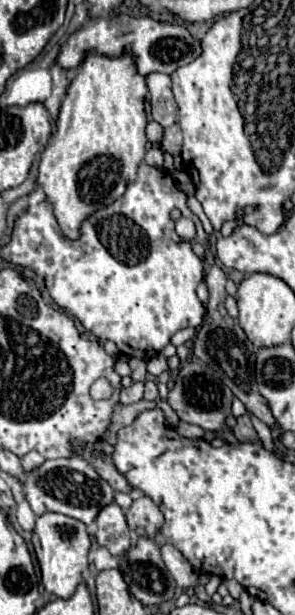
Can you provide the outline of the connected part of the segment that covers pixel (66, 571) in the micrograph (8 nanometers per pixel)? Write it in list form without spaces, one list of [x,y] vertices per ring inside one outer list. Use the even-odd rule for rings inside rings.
[[[45,513],[37,519],[37,527],[33,531],[33,549],[41,567],[43,587],[49,593],[57,595],[59,599],[69,599],[75,593],[77,585],[83,583],[83,571],[89,565],[89,545],[91,541],[87,535],[87,527],[81,521],[61,513]]]

